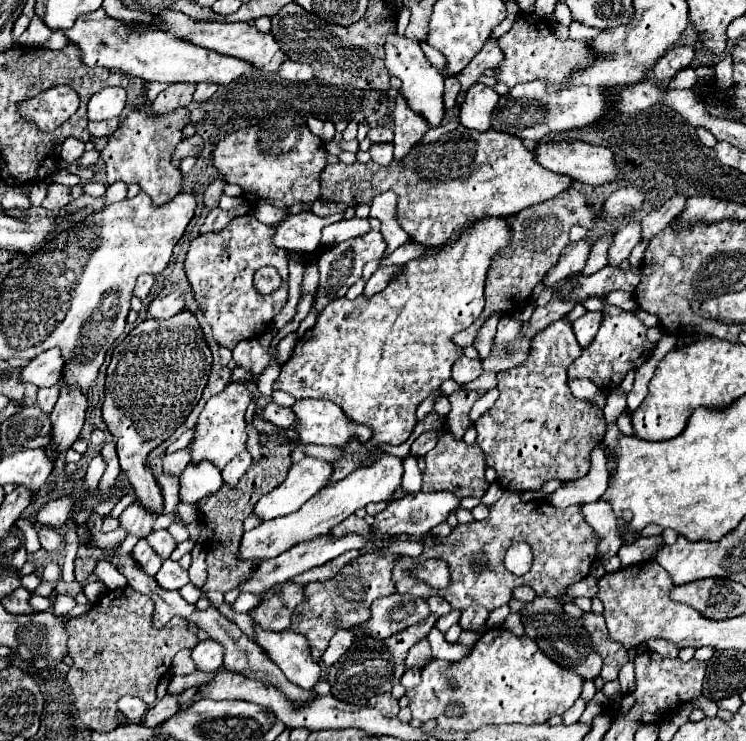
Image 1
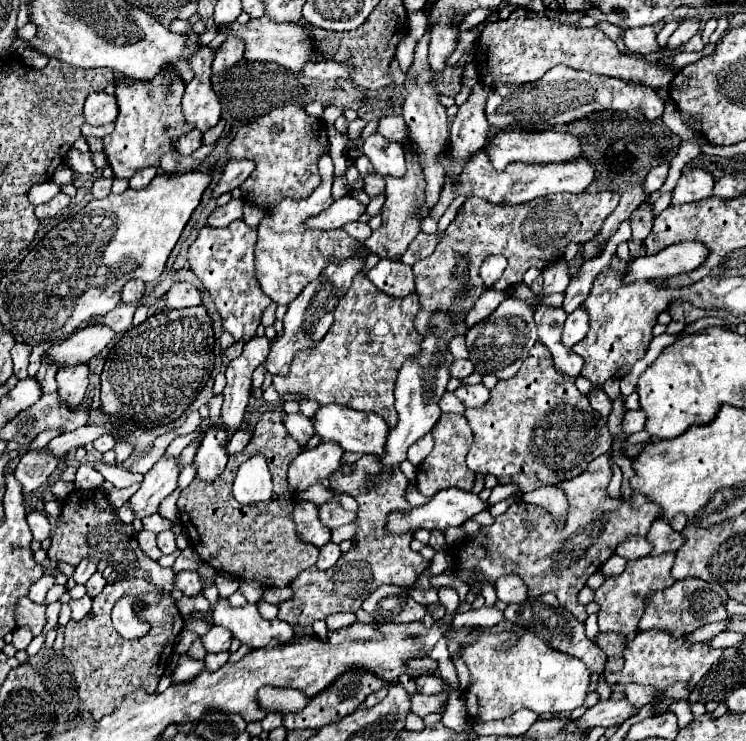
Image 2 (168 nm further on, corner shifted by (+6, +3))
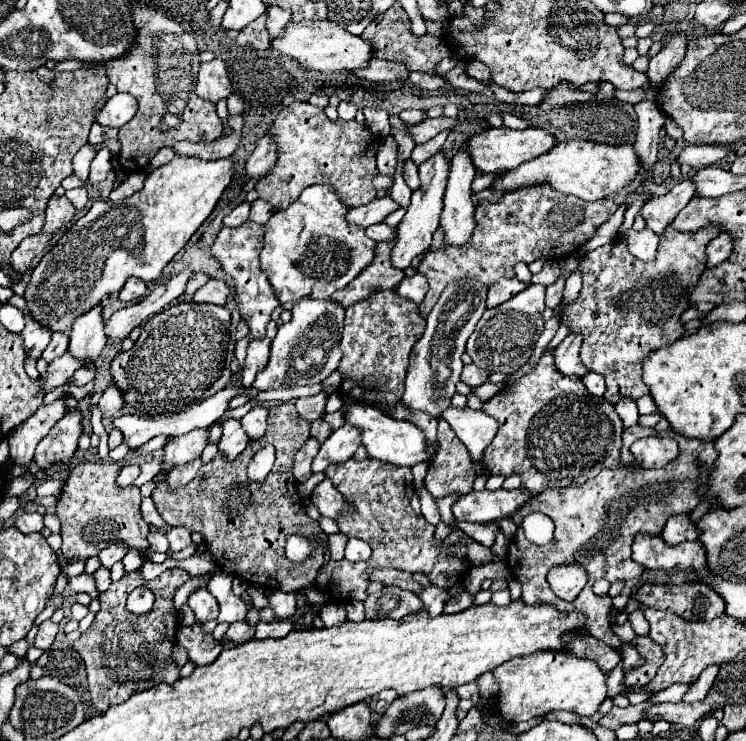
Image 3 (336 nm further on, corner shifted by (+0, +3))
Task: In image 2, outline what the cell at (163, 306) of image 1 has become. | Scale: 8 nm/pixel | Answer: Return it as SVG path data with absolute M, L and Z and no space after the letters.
M176 282L176 284L166 292L166 296L164 296L162 300L164 300L164 310L188 308L188 306L198 306L198 304L202 304L200 292L198 292L192 284L188 284L188 282Z

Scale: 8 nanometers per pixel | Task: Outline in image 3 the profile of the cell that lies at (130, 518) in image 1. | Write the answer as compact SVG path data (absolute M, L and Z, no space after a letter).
M192 430L188 434L172 438L164 448L164 464L168 468L186 464L198 458L208 444L208 430Z

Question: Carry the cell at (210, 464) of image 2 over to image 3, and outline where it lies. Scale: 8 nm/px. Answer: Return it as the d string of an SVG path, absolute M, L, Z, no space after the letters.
M228 418L228 420L222 424L222 428L224 428L224 434L222 434L222 438L220 438L218 448L220 448L220 452L224 452L224 456L226 456L228 460L234 460L234 458L246 448L246 444L248 444L250 438L248 438L248 434L244 432L240 420Z

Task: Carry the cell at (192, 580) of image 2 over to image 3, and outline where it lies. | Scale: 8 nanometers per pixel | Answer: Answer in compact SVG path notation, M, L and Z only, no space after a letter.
M198 588L190 594L188 606L194 610L198 622L210 622L218 618L218 602L206 588Z

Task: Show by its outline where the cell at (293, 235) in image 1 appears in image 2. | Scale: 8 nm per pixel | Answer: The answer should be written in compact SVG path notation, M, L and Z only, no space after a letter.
M344 196L336 202L332 202L324 212L320 212L320 216L310 216L308 220L304 220L304 226L308 230L332 230L332 228L340 228L346 222L354 222L358 220L360 214L364 214L366 206L360 204L356 198L352 196Z

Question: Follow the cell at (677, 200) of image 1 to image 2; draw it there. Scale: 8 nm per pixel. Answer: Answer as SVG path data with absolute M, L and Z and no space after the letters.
M700 168L686 170L680 176L680 180L672 192L670 204L684 204L684 202L696 202L700 198L706 198L712 192L712 184L714 184L714 178L708 172L704 172Z

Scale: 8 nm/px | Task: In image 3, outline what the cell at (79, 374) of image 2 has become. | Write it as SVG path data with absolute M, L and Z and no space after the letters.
M96 304L82 316L78 316L70 330L70 352L78 358L98 358L106 346L102 304Z

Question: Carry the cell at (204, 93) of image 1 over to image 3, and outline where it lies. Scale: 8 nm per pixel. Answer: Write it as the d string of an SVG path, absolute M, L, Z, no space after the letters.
M258 18L246 30L242 30L238 36L238 44L240 46L252 46L256 50L266 50L270 46L270 36L266 30L266 18Z

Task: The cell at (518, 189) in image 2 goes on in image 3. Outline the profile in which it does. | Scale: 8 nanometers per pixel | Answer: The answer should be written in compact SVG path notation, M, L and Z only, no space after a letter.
M568 140L556 144L556 148L548 150L546 154L520 164L518 168L504 172L504 176L494 184L494 188L500 190L516 190L522 186L530 184L550 184L554 190L564 192L564 194L574 194L580 200L594 202L602 200L620 188L628 186L640 172L640 162L638 154L634 150L634 144L626 142L620 146L610 146L610 144L598 144L598 142L588 142L588 140Z

